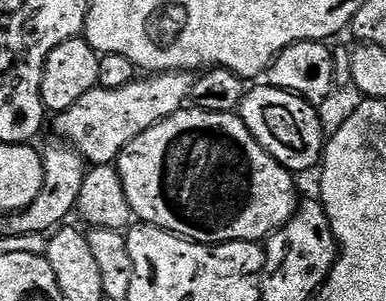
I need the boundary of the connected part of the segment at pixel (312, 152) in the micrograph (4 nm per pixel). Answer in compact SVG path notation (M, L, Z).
M261 83L257 89L249 88L245 92L238 115L246 123L256 142L289 173L295 175L321 164L326 136L317 106L309 101L304 101L293 93L275 89L267 83Z

